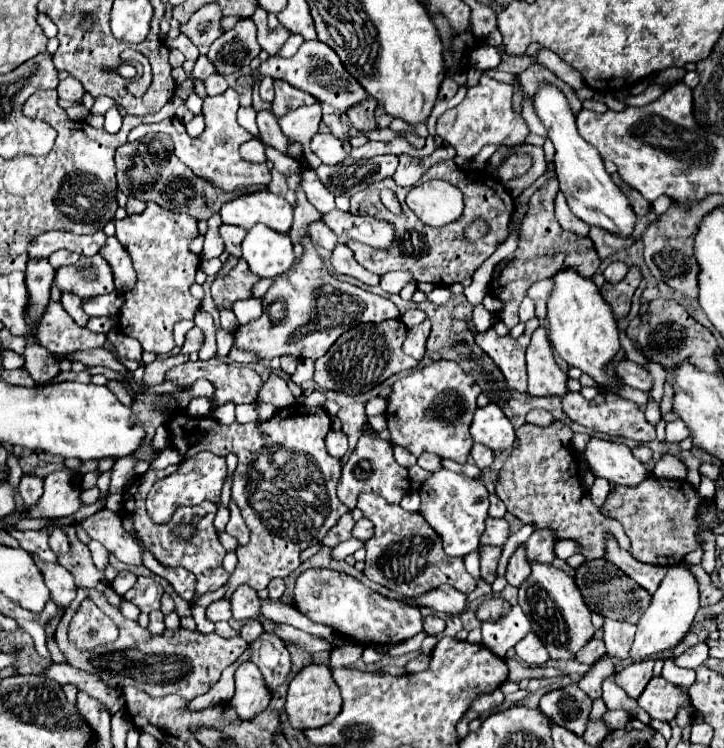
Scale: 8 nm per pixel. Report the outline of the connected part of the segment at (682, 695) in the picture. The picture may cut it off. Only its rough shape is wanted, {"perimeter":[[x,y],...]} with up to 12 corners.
{"perimeter":[[653,676],[639,706],[671,722],[681,708],[695,714],[689,694]]}

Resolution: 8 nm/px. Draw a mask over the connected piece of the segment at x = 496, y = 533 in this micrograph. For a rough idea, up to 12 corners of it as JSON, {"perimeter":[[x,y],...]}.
{"perimeter":[[487,518],[481,544],[503,546],[509,524],[503,518]]}

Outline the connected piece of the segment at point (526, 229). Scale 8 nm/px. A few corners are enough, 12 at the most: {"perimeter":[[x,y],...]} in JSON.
{"perimeter":[[557,178],[529,200],[521,242],[493,274],[497,318],[519,324],[525,290],[563,268],[593,276],[593,242],[553,214]]}

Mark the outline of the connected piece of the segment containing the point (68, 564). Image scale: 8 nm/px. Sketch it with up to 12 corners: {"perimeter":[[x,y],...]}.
{"perimeter":[[69,538],[71,552],[59,564],[75,576],[81,588],[97,588],[111,604],[121,596],[113,592],[105,574],[95,568],[89,548]]}

